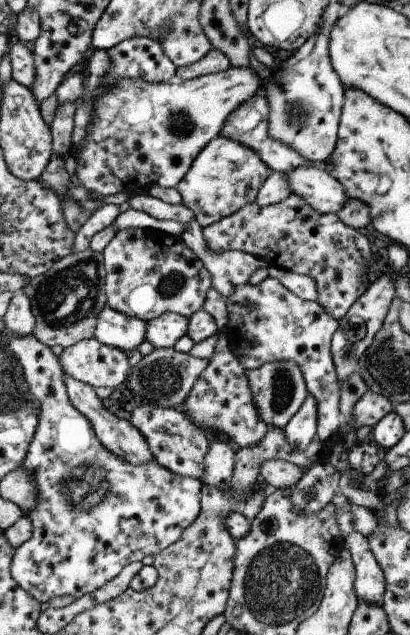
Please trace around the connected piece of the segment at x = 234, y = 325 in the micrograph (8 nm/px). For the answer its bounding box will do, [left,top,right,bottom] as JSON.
[224,277,342,443]

